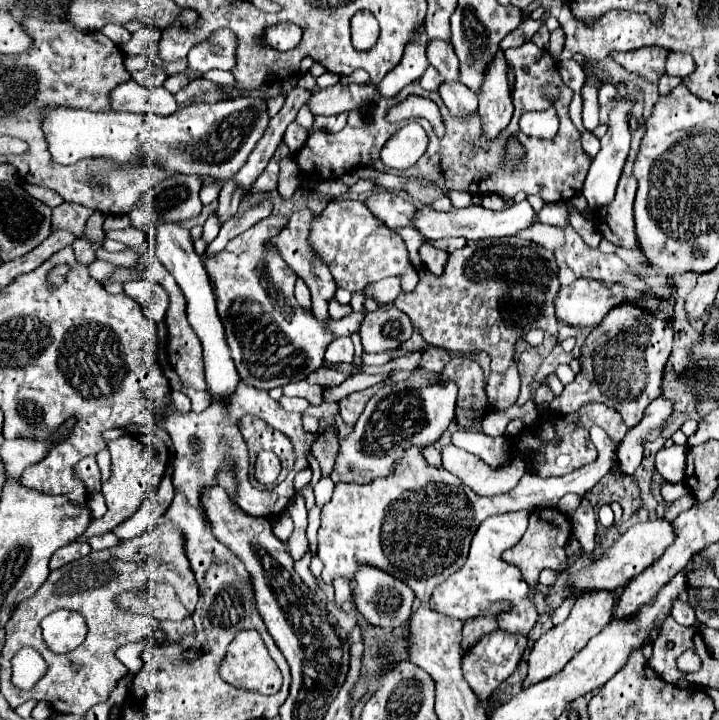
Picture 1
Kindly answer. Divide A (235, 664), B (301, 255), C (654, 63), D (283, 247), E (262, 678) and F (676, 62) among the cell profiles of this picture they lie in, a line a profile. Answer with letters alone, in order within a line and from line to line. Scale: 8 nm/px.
A E
B D
C
F

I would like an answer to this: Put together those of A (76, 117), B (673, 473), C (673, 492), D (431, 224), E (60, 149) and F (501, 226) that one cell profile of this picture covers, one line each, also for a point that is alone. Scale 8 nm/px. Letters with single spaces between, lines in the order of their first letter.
A E
B
C
D F

